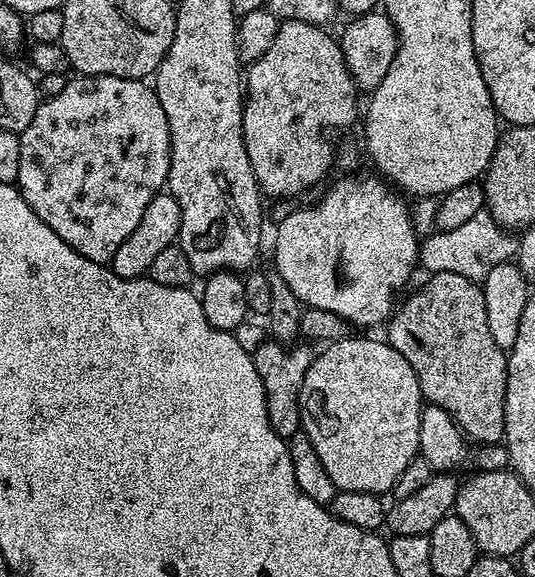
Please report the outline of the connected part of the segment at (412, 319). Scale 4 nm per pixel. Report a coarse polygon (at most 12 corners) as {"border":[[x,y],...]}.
{"border":[[435,272],[385,339],[471,441],[506,434],[482,285]]}

